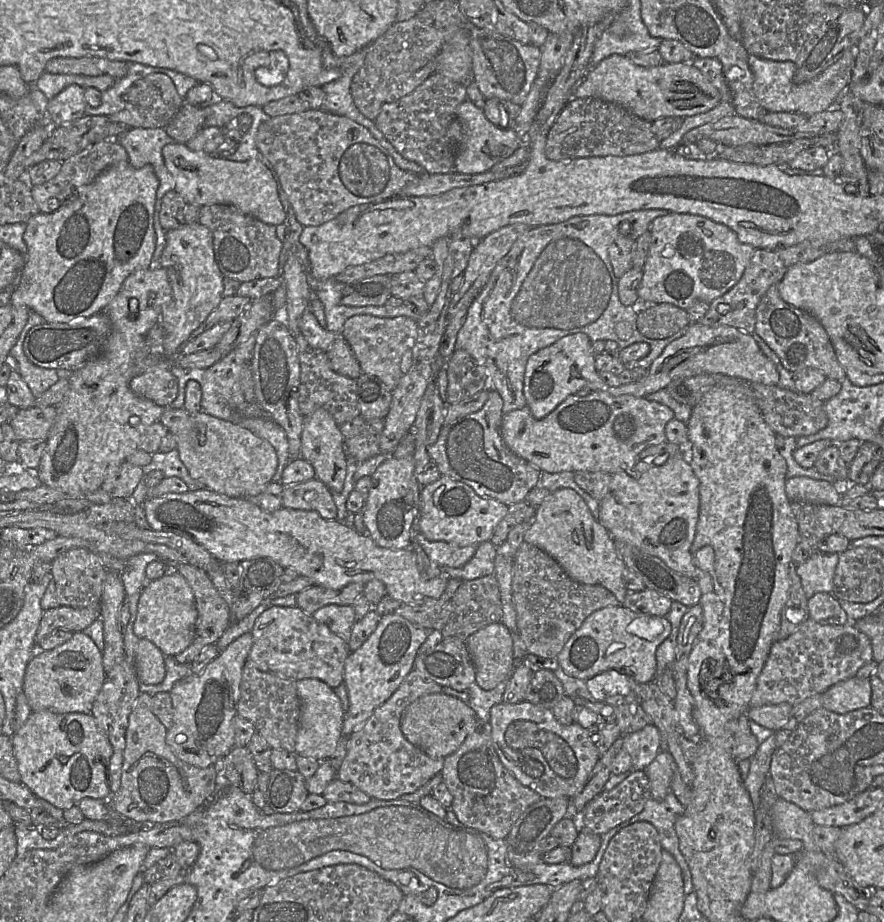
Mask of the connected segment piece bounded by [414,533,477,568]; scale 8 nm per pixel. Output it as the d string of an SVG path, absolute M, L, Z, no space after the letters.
M414 533L414 541L423 548L428 558L438 567L460 568L474 555L477 545L456 547L443 541L432 542L419 533Z

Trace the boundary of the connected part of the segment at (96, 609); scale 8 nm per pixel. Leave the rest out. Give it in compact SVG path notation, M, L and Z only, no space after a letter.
M100 603L92 604L85 608L72 608L59 606L43 611L42 619L36 634L36 650L38 644L49 634L56 630L83 632L101 616Z

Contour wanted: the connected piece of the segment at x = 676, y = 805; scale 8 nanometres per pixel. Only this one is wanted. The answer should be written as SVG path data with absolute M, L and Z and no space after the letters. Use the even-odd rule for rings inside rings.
M672 791L667 794L663 801L656 801L651 797L647 800L640 814L602 835L601 845L596 855L602 855L602 858L611 839L621 830L638 822L649 822L658 831L662 848L672 854L679 864L684 880L684 893L688 895L694 891L692 875L680 850L679 839L675 830L675 822L684 811L685 807Z

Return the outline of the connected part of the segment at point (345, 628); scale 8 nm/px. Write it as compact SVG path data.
M327 605L314 612L312 617L317 622L328 626L331 632L340 637L348 645L351 629L356 622L352 605Z

